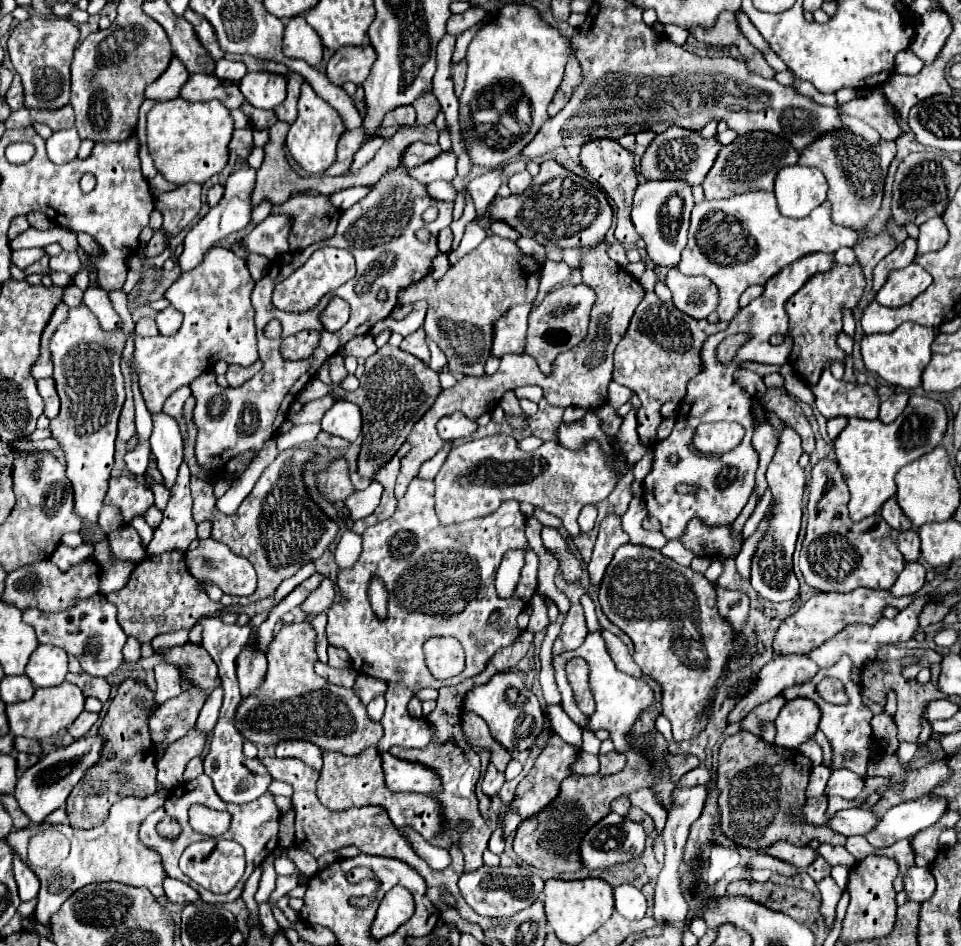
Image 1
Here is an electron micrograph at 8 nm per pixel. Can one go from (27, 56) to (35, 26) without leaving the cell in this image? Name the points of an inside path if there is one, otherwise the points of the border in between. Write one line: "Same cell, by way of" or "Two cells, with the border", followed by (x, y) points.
Same cell, by way of (38, 42)

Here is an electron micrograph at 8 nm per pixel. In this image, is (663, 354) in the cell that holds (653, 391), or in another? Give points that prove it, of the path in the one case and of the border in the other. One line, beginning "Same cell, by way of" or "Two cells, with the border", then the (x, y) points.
Same cell, by way of (647, 370)

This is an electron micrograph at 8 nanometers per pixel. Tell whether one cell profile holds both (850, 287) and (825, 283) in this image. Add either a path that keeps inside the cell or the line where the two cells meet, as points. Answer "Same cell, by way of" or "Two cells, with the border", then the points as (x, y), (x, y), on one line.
Same cell, by way of (838, 286)

